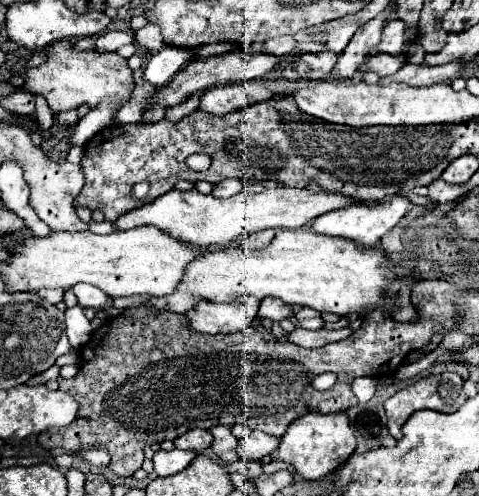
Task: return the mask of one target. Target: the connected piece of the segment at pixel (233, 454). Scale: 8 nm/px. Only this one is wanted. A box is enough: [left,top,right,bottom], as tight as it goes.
[208,427,238,463]

